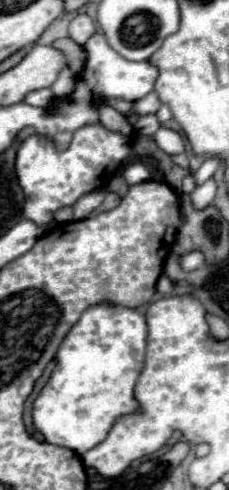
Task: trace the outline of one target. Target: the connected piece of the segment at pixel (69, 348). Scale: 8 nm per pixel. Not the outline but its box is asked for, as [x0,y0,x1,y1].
[34,305,146,455]

